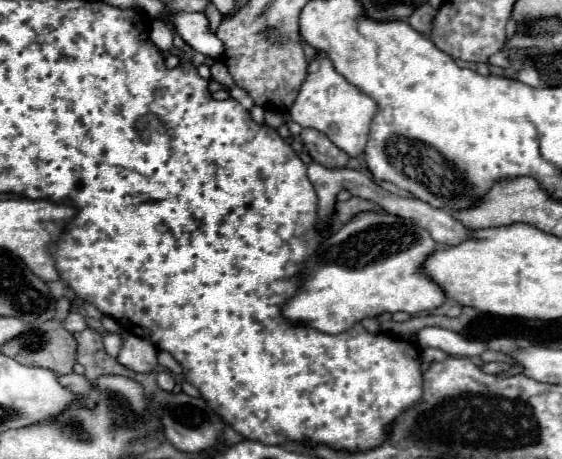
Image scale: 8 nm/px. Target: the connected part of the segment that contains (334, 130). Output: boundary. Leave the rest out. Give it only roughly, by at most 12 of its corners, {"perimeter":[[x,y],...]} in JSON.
{"perimeter":[[319,54],[289,110],[351,158],[375,102]]}

